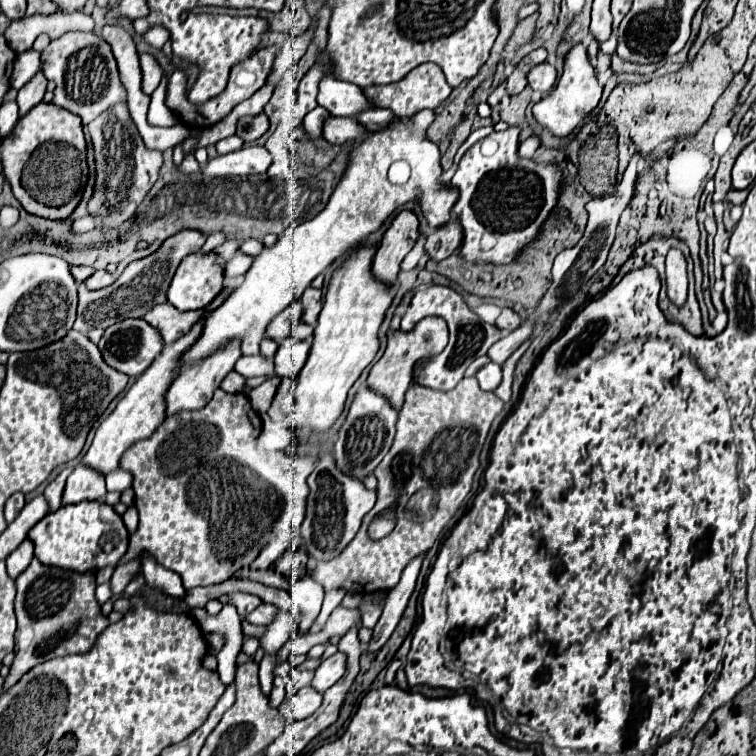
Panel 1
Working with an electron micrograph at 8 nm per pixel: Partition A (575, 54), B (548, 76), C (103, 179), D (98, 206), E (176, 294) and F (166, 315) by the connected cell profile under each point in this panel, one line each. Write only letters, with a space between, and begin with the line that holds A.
A
B
C D
E
F

